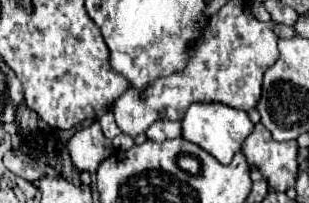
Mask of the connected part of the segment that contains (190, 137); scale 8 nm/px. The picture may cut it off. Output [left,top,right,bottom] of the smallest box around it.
[181,103,253,165]

